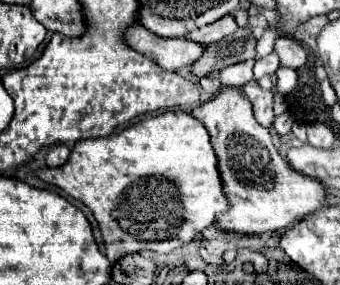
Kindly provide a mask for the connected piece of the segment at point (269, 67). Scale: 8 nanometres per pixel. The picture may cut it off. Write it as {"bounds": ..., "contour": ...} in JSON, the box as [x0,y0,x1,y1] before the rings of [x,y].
{"bounds":[254,53,280,77],"contour":[[[270,53],[268,57],[264,57],[264,59],[260,59],[260,61],[256,63],[254,75],[256,75],[256,77],[262,77],[262,75],[266,75],[266,73],[274,73],[274,71],[278,69],[278,65],[280,65],[278,53]]]}

